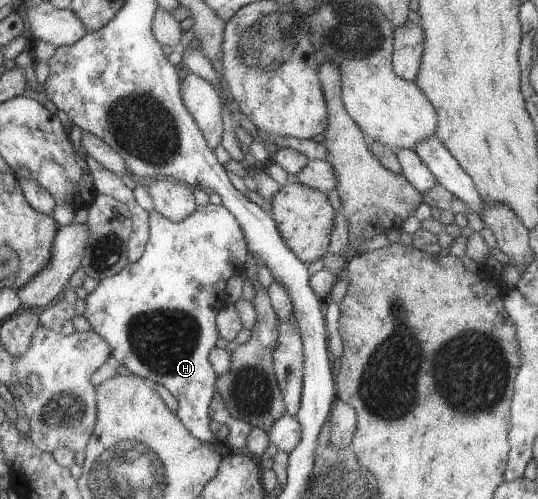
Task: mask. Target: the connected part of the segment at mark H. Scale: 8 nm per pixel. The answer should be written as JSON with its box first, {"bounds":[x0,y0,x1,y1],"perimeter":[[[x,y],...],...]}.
{"bounds":[82,203,249,447],"perimeter":[[[208,203],[197,206],[178,222],[169,221],[156,209],[147,212],[148,238],[138,260],[128,262],[115,275],[98,280],[96,288],[84,299],[82,316],[90,328],[102,337],[109,348],[109,356],[130,373],[143,378],[150,385],[161,384],[177,402],[176,416],[185,429],[200,442],[214,447],[218,442],[208,428],[208,407],[215,392],[214,372],[209,361],[210,349],[219,334],[215,318],[225,298],[220,286],[229,277],[239,275],[249,252],[237,220],[224,206]]]}

